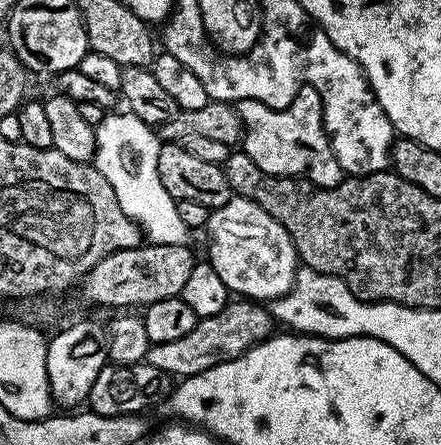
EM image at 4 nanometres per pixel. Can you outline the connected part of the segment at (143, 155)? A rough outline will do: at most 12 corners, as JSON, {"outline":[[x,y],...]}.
{"outline":[[104,114],[93,166],[152,244],[189,229],[161,185],[161,140],[136,115]]}

